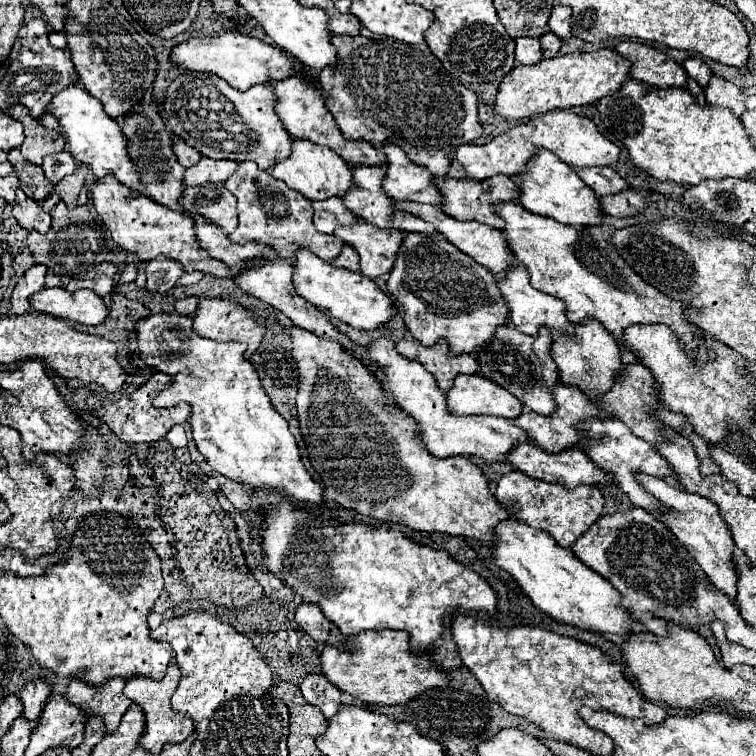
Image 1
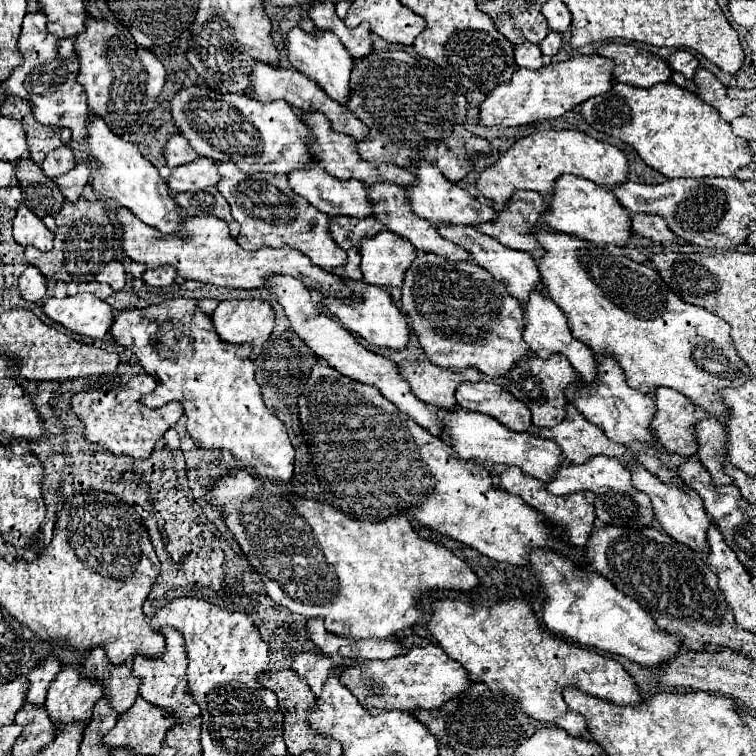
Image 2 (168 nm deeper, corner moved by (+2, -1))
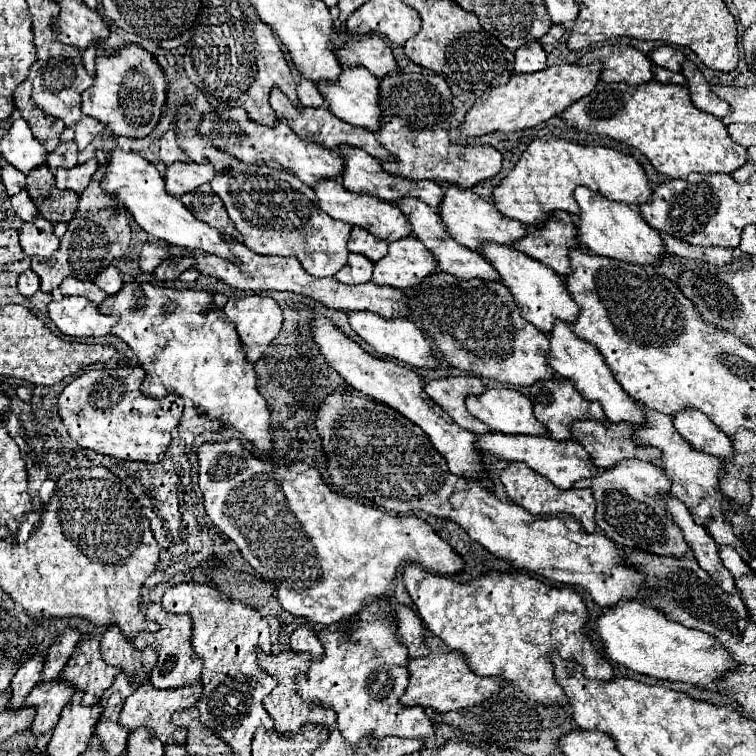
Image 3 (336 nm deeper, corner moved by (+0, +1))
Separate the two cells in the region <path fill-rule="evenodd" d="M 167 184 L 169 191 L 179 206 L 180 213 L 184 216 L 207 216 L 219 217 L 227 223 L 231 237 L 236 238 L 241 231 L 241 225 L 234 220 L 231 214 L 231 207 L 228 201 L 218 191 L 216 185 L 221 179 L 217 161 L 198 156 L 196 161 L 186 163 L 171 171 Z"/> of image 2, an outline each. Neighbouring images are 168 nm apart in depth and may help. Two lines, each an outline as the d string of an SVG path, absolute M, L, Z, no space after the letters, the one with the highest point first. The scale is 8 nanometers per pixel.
M198 156L196 161L186 163L171 171L167 184L172 195L216 186L221 179L217 161Z
M217 187L175 193L173 199L176 200L182 215L219 217L227 223L231 237L236 238L240 234L241 225L232 217L230 204L225 201Z

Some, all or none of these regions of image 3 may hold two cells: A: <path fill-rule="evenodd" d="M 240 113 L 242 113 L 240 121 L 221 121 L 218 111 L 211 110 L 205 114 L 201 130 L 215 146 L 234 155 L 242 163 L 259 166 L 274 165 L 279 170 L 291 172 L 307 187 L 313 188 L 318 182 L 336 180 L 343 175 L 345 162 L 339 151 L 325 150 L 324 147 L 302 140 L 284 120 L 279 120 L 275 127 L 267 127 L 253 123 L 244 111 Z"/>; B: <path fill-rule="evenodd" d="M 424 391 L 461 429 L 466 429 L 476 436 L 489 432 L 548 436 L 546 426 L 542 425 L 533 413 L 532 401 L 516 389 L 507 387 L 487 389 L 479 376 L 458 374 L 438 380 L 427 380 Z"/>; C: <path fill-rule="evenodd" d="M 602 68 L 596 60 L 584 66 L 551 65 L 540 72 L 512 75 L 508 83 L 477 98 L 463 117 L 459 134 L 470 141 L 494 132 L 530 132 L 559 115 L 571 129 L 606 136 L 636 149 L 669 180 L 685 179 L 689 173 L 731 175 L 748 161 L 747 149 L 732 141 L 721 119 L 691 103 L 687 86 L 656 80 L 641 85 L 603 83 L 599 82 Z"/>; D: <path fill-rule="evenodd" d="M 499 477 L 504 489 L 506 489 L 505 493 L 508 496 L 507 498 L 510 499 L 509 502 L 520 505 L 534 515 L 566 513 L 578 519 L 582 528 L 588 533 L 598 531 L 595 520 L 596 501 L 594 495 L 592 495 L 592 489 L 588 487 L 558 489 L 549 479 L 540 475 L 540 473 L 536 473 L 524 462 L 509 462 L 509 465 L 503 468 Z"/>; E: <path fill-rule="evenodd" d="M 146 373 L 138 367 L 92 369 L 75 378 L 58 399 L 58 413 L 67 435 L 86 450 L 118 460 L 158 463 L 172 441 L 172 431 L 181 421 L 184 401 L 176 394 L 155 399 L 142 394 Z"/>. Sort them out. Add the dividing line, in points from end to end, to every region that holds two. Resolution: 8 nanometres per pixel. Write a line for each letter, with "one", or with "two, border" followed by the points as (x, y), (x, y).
A: one
B: two, border (487, 389), (481, 395), (470, 395), (464, 402), (467, 410), (481, 420), (490, 431)
C: two, border (599, 82), (587, 95), (570, 104), (561, 115)
D: one
E: one

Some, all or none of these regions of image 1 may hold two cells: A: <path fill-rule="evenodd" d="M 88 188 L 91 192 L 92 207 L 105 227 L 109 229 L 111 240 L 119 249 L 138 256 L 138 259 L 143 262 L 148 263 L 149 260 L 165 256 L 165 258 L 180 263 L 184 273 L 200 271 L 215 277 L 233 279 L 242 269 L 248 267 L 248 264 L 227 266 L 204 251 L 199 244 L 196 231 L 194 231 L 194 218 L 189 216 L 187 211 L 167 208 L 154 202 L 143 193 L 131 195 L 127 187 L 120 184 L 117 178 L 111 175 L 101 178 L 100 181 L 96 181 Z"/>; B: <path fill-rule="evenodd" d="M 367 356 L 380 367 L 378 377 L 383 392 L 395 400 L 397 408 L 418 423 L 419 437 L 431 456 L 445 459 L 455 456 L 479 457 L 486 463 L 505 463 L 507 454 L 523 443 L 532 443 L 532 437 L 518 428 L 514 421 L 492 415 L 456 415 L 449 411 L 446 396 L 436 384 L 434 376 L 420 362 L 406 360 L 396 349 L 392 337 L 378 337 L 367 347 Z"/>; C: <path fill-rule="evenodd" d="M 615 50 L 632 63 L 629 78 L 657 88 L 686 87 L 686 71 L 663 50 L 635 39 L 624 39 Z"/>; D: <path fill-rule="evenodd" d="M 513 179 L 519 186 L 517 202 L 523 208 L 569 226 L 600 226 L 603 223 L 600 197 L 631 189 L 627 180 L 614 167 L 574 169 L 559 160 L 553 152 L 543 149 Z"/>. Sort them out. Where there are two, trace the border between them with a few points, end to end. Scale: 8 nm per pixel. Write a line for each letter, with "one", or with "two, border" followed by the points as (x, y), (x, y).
A: one
B: one
C: one
D: two, border (576, 169), (577, 175), (599, 197)

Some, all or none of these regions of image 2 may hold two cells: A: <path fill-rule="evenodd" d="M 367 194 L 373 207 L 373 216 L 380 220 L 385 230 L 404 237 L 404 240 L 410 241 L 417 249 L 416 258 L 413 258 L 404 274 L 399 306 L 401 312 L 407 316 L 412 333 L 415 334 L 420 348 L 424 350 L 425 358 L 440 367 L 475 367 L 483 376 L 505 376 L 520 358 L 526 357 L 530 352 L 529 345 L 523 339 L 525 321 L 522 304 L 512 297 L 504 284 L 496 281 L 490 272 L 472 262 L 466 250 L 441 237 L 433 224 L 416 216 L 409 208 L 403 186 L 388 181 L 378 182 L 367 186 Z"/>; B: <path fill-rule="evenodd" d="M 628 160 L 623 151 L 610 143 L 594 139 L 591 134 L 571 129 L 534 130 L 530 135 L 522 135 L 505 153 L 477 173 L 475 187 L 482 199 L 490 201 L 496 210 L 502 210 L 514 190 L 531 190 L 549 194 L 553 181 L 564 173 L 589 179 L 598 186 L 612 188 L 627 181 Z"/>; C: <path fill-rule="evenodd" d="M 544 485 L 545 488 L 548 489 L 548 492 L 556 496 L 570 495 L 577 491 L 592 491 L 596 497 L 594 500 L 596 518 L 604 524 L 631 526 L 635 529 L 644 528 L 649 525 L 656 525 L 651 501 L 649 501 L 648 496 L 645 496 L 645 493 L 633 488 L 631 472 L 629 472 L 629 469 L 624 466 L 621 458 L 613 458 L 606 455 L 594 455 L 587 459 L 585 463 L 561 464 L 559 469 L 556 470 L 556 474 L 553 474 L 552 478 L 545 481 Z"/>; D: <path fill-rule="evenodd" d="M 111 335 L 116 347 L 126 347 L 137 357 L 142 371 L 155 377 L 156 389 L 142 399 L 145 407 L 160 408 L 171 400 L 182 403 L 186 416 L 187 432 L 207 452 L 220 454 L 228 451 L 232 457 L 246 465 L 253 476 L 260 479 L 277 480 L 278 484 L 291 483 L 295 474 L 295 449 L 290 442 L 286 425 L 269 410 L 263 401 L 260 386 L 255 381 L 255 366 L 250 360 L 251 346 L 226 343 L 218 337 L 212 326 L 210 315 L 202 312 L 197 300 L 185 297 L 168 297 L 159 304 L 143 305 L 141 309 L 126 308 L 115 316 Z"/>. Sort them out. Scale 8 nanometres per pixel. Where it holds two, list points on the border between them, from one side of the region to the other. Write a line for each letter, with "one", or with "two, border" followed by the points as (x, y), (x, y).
A: two, border (417, 250), (435, 252), (452, 260), (470, 260)
B: one
C: one
D: one

